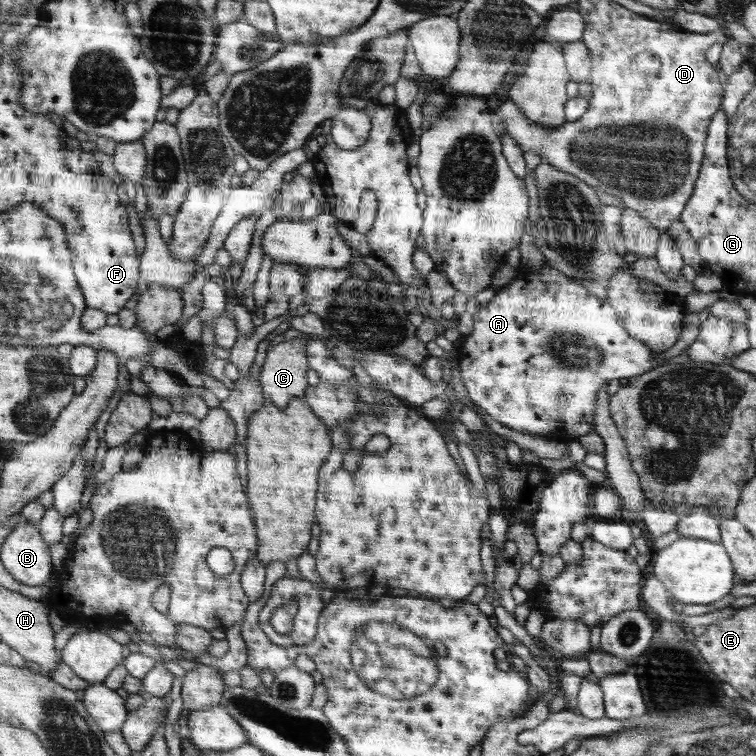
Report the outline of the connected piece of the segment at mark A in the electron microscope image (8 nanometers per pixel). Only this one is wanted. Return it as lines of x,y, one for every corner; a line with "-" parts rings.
547,260
537,270
519,270
518,280
497,289
494,298
480,304
473,314
474,329
463,337
460,348
454,352
460,362
462,382
470,400
509,429
548,438
552,432
560,431
569,441
574,436
586,437
595,428
597,397
606,382
641,376
660,367
665,360
655,358
654,350
630,336
608,301
588,293
582,284
572,282

